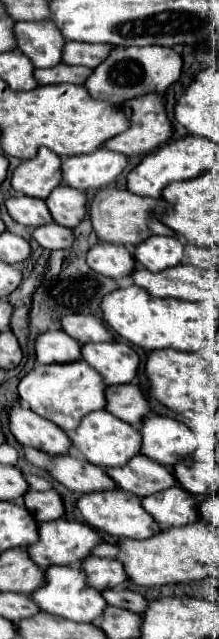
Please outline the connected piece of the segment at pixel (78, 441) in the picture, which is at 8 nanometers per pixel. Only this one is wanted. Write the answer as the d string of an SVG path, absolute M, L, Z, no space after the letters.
M98 410L88 414L80 426L70 434L72 446L92 464L96 466L124 466L128 460L132 460L134 456L140 454L140 446L142 446L142 432L136 430L134 426L130 426L128 422L116 418L114 414L110 414L108 410Z

